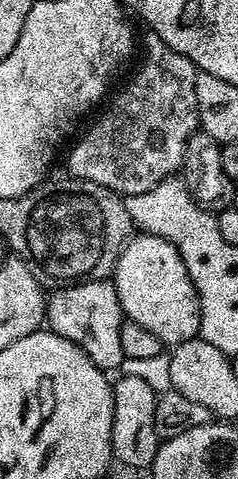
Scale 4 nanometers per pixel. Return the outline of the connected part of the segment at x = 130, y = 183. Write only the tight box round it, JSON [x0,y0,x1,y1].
[67,33,199,197]

